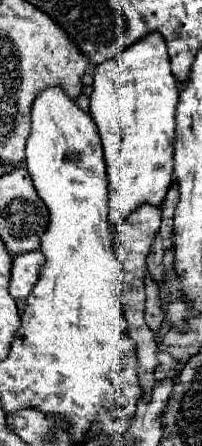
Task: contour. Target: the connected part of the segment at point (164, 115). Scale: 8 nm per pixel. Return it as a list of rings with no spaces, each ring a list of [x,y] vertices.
[[[148,34],[130,48],[122,50],[118,58],[98,64],[94,68],[94,84],[90,94],[90,116],[98,128],[104,162],[108,172],[110,196],[110,226],[116,230],[142,204],[162,206],[168,188],[174,184],[174,106],[178,104],[178,84],[170,72],[170,58],[160,34]]]

